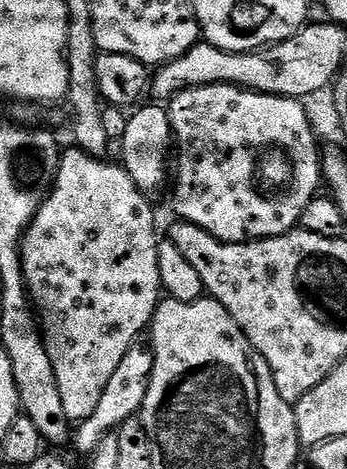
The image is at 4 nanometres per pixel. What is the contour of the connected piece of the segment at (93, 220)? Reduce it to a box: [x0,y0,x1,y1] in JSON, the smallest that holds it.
[21,150,163,425]

